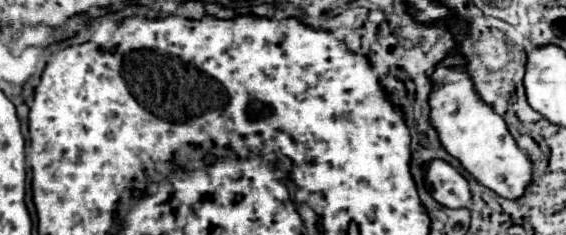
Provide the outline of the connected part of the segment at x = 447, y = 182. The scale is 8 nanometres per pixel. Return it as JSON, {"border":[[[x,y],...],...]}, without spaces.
{"border":[[[431,160],[425,176],[427,184],[433,188],[433,198],[447,208],[469,208],[471,192],[467,180],[447,162]]]}

